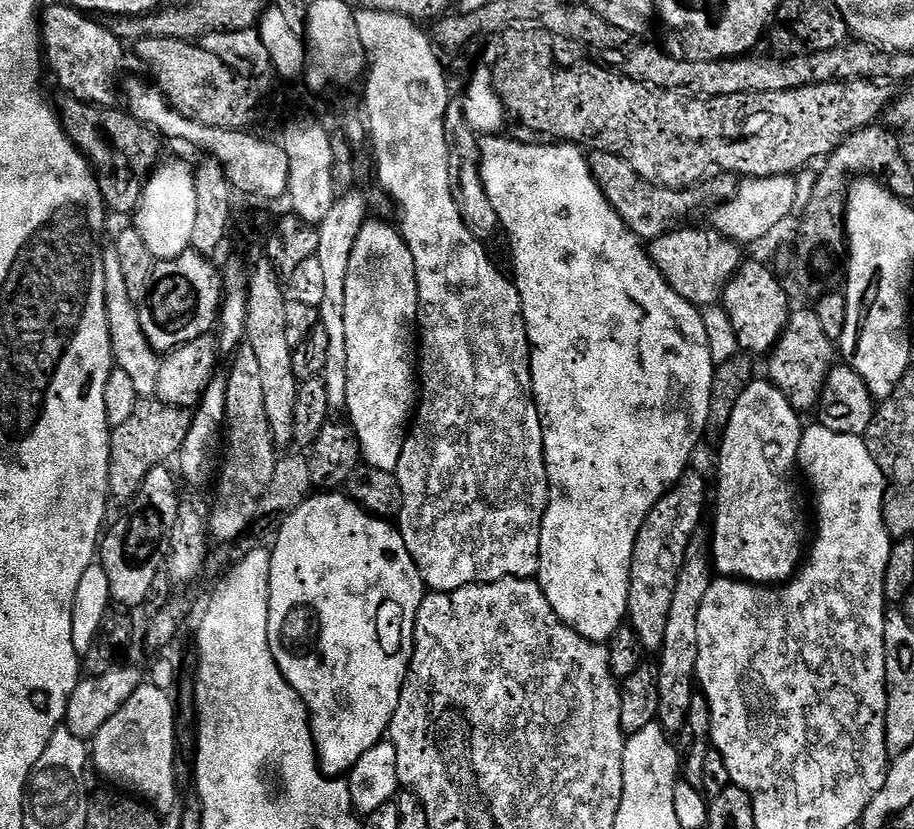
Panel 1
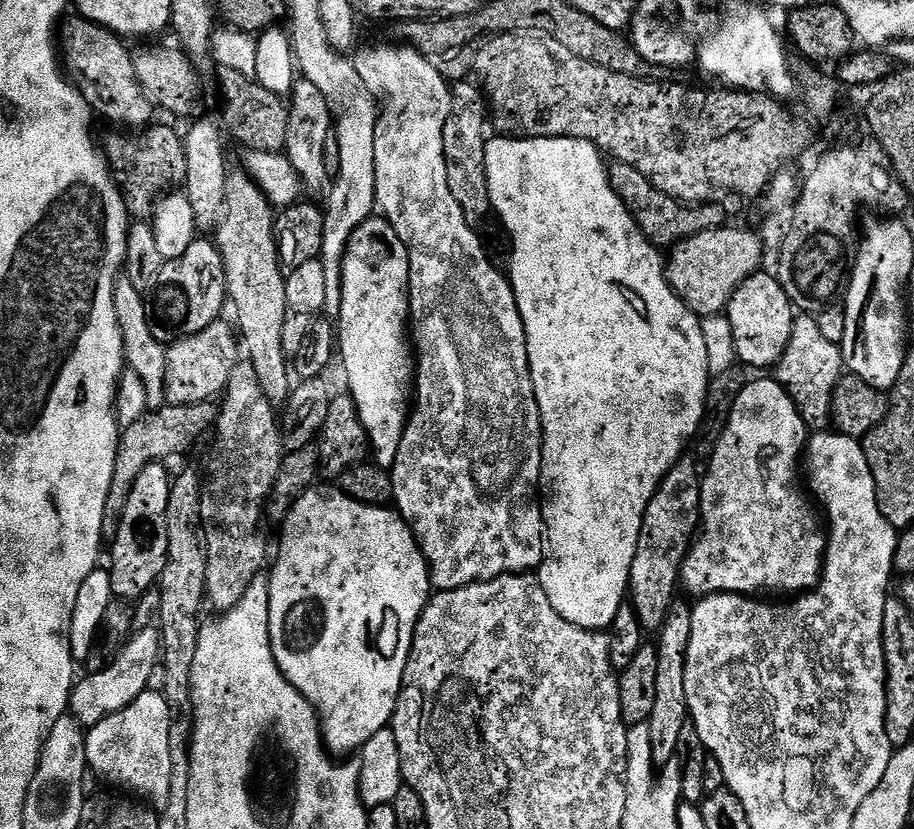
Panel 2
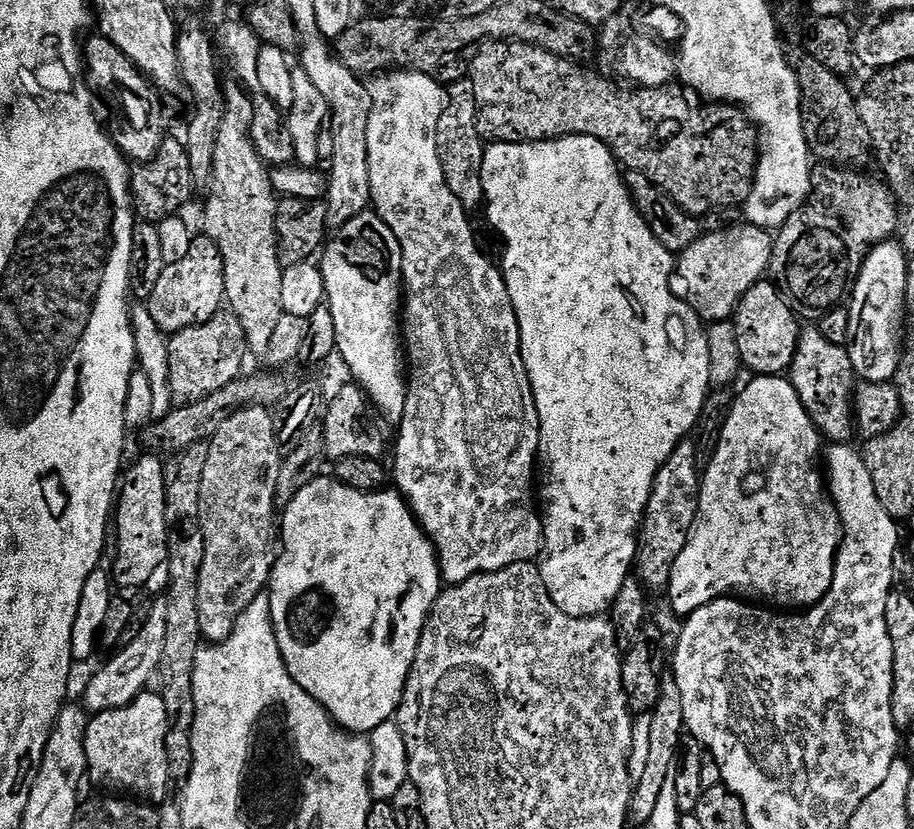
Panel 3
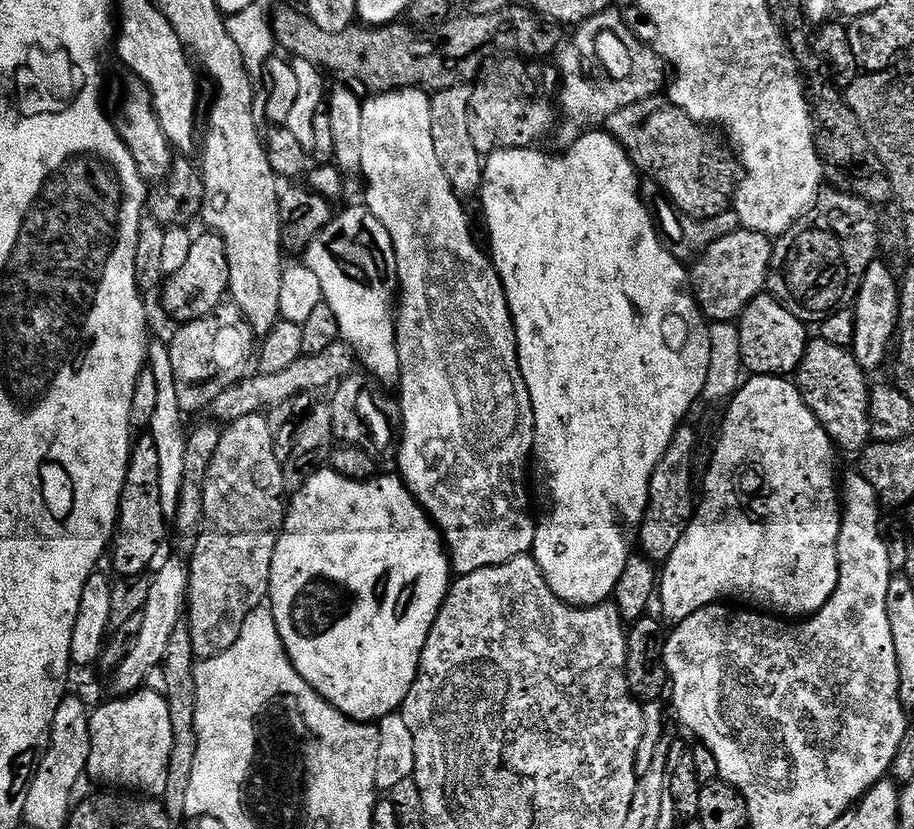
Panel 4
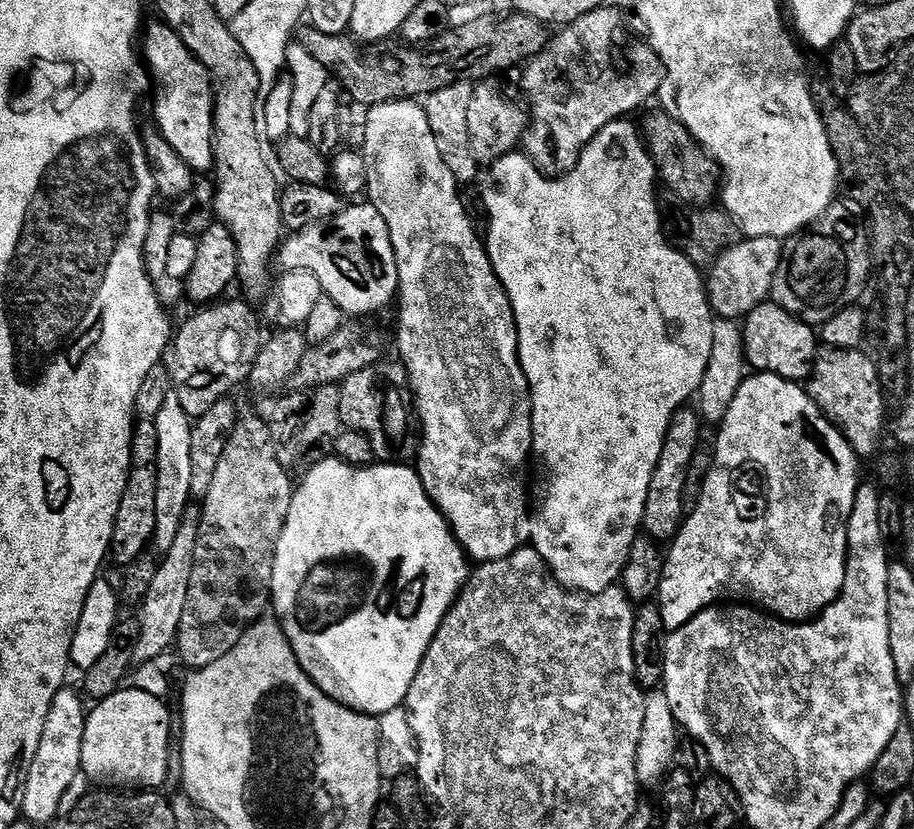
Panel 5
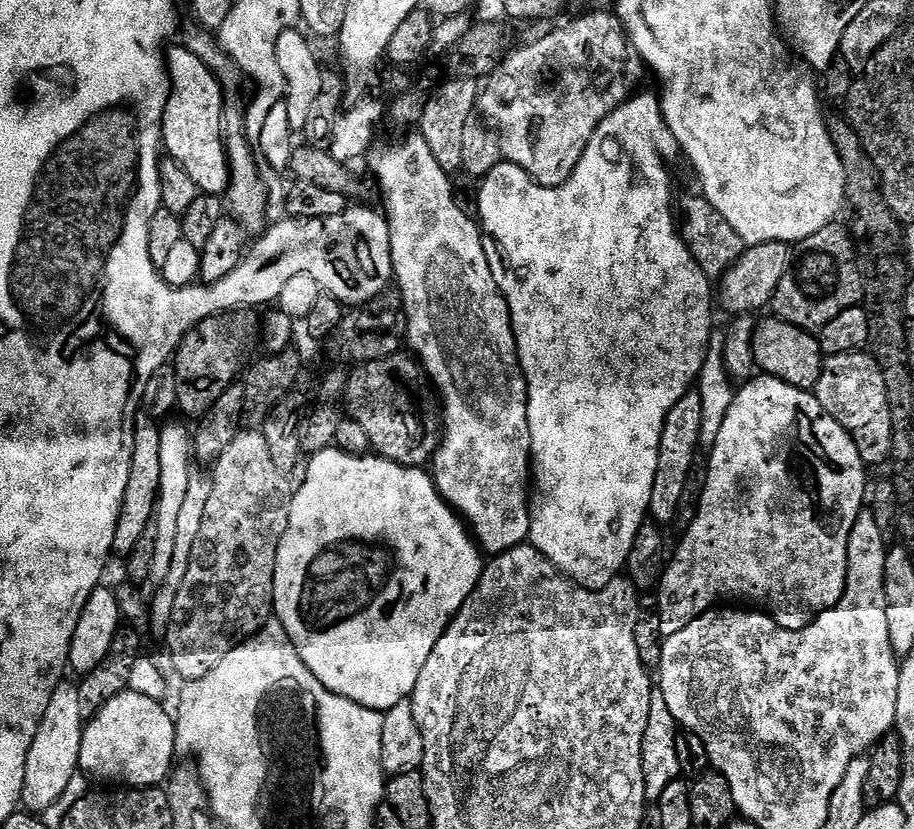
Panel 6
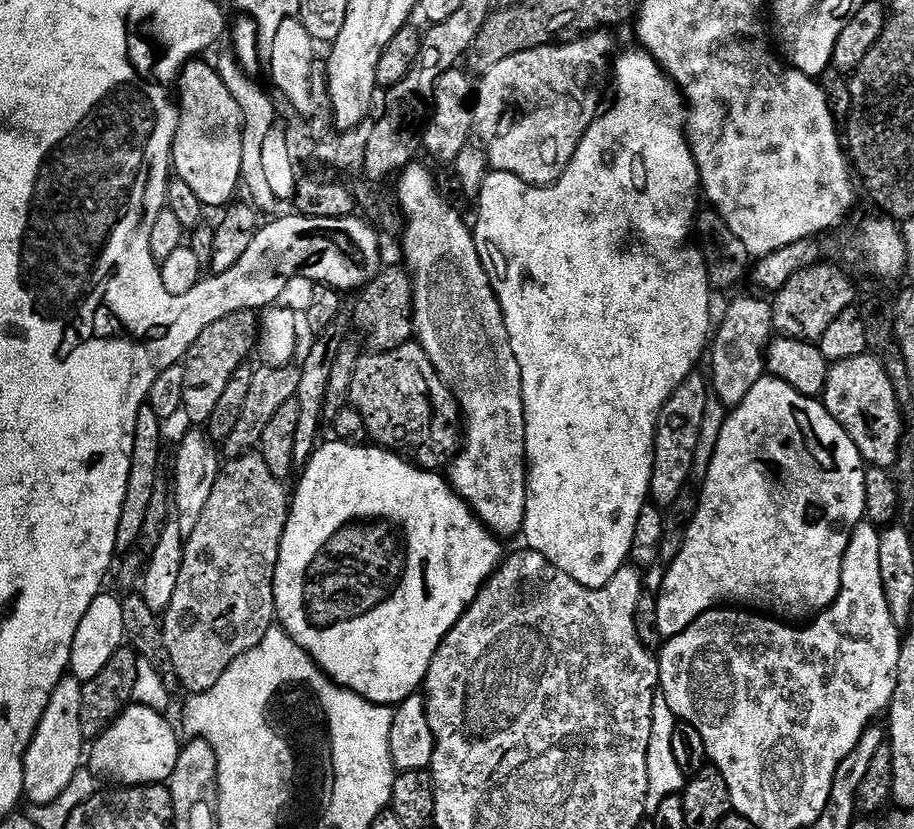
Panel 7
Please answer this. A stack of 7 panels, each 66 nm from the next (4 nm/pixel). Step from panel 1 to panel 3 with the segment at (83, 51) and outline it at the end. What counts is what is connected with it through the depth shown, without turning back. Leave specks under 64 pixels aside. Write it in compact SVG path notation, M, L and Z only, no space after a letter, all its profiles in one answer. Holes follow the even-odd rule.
M95 34L86 40L86 76L91 87L112 103L112 108L124 119L124 128L114 132L116 147L129 161L144 164L154 159L166 137L164 131L164 104L161 93L151 80L132 63L110 38Z

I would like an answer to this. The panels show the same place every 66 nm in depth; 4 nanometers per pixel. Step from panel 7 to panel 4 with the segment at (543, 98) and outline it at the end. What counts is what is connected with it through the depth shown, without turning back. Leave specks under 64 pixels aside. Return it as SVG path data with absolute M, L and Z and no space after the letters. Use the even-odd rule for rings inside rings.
M613 6L602 14L595 15L594 18L584 20L583 23L575 27L574 36L561 41L554 53L554 61L556 60L562 80L560 100L558 96L561 120L557 131L562 142L561 145L569 145L579 139L587 128L605 123L618 109L659 95L667 83L668 73L666 74L666 70L668 71L668 66L664 58L662 56L650 58L654 48L635 38L629 26L620 18L619 11L621 12L619 7Z

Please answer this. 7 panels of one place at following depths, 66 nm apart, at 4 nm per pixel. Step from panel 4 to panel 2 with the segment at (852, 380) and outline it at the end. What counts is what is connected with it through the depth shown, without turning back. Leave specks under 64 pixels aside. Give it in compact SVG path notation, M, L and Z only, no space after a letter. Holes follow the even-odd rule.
M829 303L817 316L797 315L790 342L786 346L786 354L782 354L774 369L775 379L779 380L780 385L790 394L800 417L813 433L825 431L834 416L836 393L846 372L841 348L845 334L846 314L843 303Z

